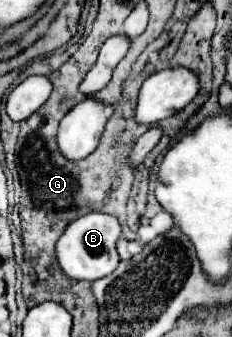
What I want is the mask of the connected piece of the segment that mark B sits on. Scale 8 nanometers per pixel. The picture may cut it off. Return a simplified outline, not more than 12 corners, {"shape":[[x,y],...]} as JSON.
{"shape":[[88,213],[56,243],[62,271],[96,281],[120,263],[112,215]]}

